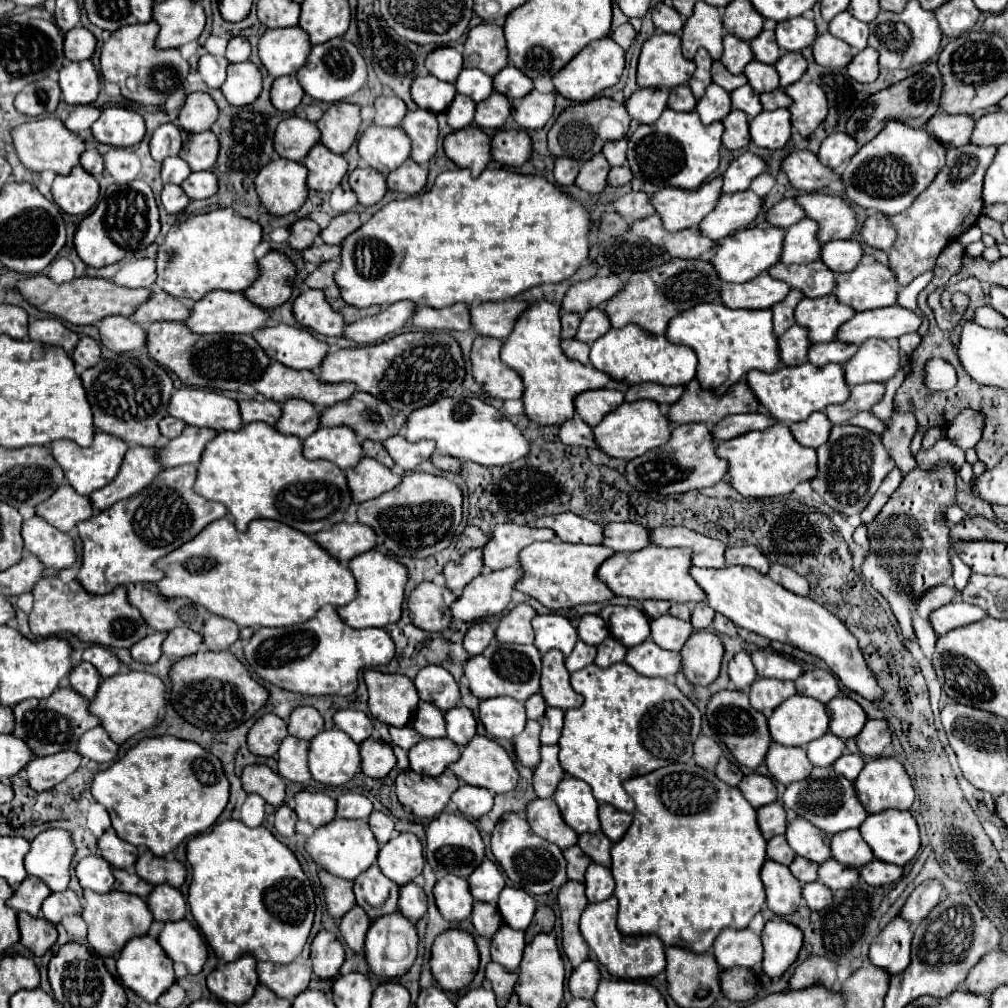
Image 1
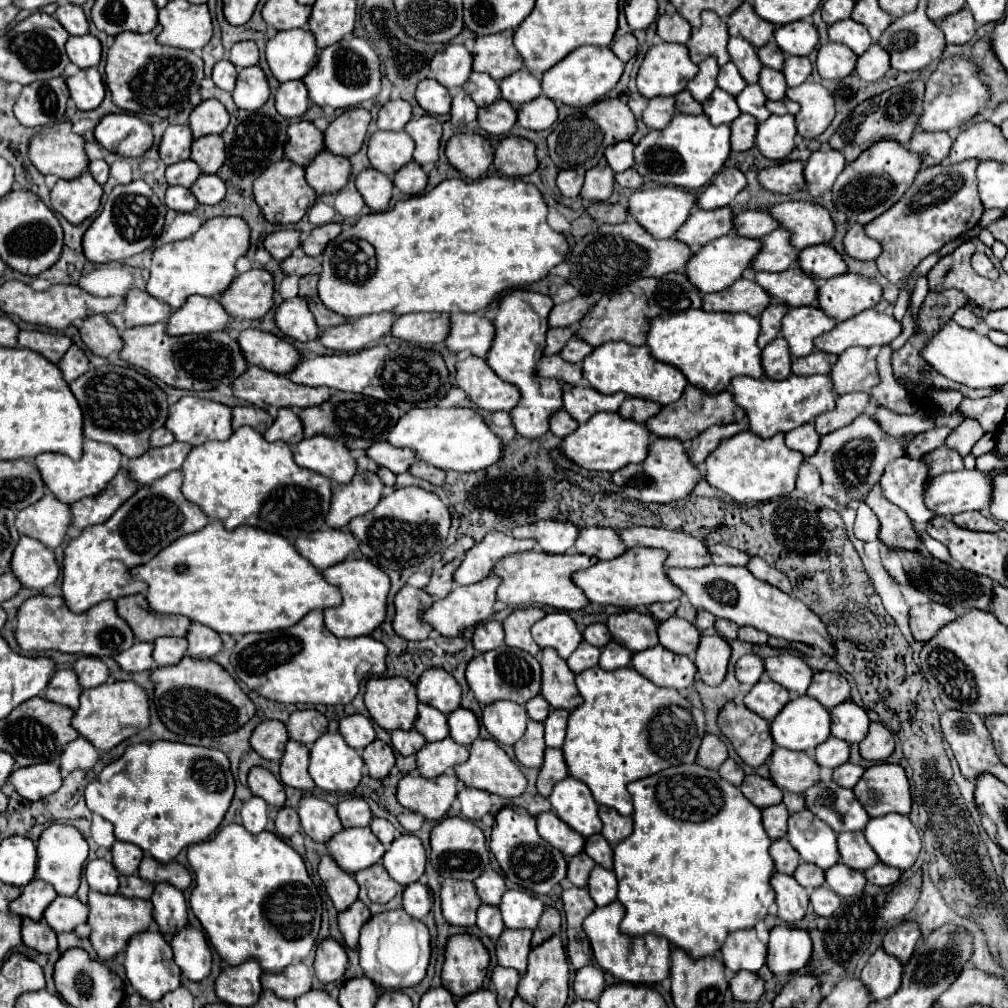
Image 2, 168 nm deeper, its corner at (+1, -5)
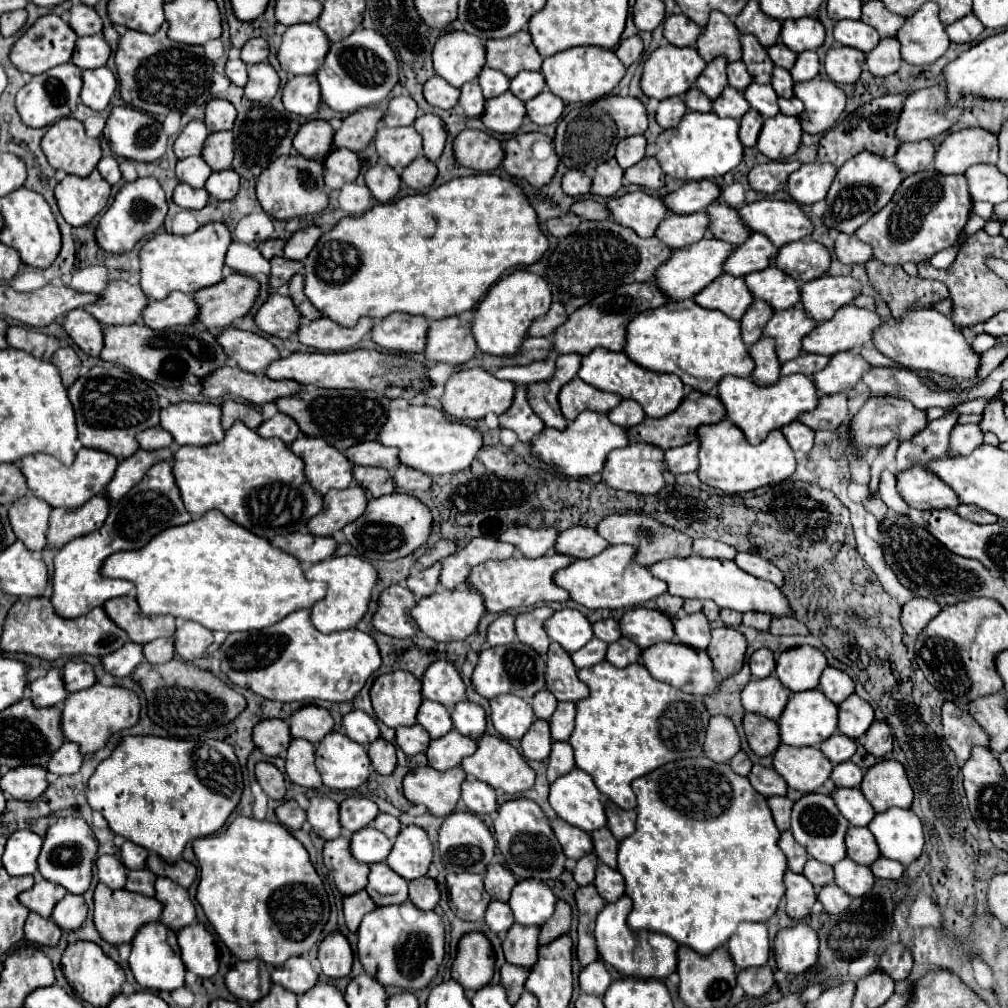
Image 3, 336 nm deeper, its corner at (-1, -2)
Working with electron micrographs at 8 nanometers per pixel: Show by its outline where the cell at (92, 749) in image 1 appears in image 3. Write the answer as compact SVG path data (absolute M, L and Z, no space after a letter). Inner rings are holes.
M66 741L48 761L46 769L54 775L72 775L80 769L82 765L82 755L78 751L76 745L72 745L70 741Z

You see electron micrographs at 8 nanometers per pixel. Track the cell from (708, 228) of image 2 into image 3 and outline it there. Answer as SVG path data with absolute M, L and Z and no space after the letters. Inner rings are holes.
M692 213L692 215L668 215L656 229L654 237L664 241L670 249L680 249L692 245L706 237L708 231L708 215Z

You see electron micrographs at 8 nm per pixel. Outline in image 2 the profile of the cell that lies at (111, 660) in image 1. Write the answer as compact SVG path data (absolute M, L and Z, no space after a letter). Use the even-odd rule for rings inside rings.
M80 656L76 662L74 662L74 672L78 674L78 680L82 684L82 688L94 688L94 686L100 686L108 680L110 672L108 672L108 666L98 660L98 658L90 658L90 656Z

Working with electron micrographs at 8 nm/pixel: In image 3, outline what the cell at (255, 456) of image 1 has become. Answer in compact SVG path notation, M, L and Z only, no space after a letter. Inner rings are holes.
M236 421L236 425L226 431L220 443L212 443L206 447L178 447L174 451L172 473L180 489L180 497L192 517L200 517L210 509L218 509L230 521L264 539L294 531L306 531L308 519L312 519L322 509L322 495L316 493L306 481L304 463L300 461L300 457L290 453L290 449L280 439L258 437L258 433L248 429L242 421Z

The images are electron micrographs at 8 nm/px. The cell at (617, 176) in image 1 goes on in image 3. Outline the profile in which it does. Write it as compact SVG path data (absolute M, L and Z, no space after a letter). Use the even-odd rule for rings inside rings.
M644 157L644 161L638 161L632 169L624 173L624 179L628 183L646 187L646 189L662 189L666 185L664 173L654 157Z

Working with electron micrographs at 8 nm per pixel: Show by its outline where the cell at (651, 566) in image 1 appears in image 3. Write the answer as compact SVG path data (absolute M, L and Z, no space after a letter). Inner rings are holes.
M616 545L606 547L592 559L576 559L554 575L554 583L570 593L570 599L588 609L626 609L638 607L654 597L666 593L666 583L652 577L648 567L634 561L634 547Z

